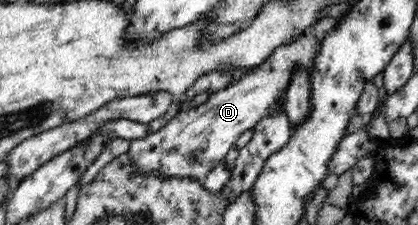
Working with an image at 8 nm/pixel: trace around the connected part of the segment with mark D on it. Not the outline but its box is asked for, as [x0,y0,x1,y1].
[128,16,339,181]

